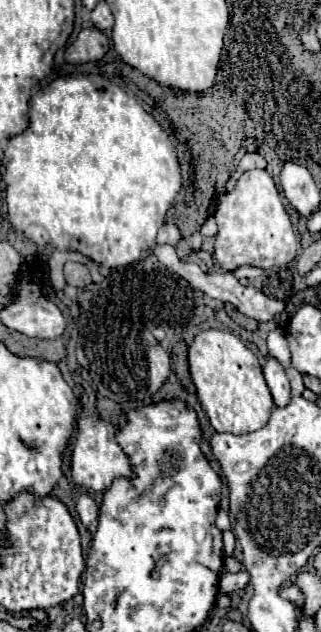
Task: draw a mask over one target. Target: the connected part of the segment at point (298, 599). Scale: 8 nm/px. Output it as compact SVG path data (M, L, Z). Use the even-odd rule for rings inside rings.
M293 583L287 585L287 587L281 587L281 597L289 599L289 601L295 603L297 607L303 607L303 595L301 595L301 591L299 591Z

